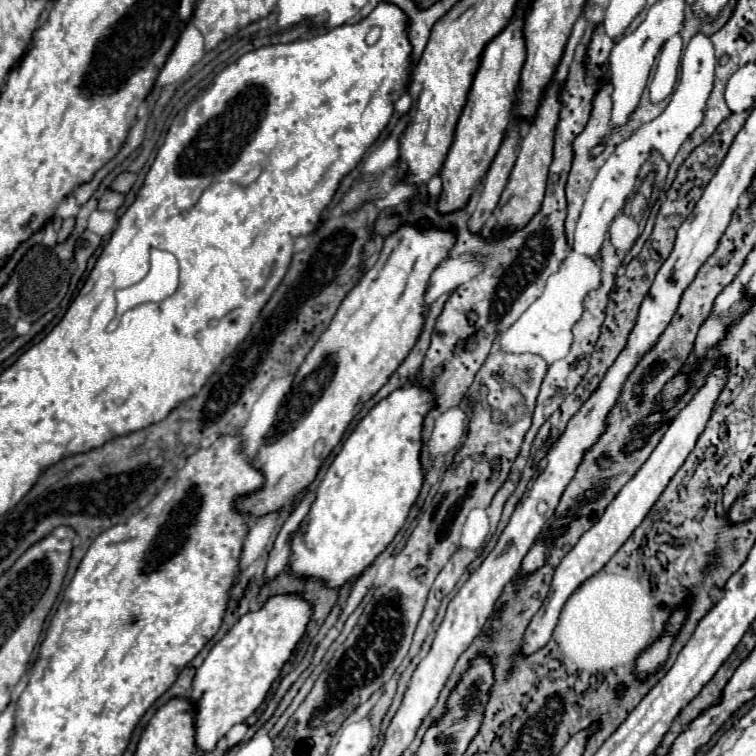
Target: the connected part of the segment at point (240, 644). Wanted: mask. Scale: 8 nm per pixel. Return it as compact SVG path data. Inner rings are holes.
M284 593L284 597L268 597L268 601L260 609L242 615L238 623L212 647L202 667L196 671L192 683L192 701L196 703L196 745L202 751L212 751L216 741L224 737L232 725L242 723L260 707L270 685L280 675L282 665L290 659L294 647L306 633L310 617L312 617L312 605L308 605L304 597L296 597L296 593Z

